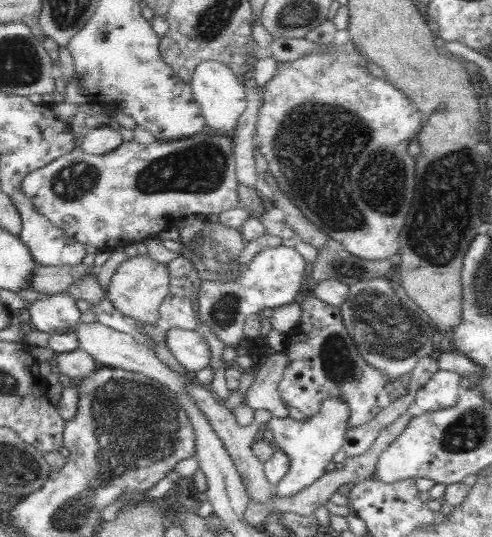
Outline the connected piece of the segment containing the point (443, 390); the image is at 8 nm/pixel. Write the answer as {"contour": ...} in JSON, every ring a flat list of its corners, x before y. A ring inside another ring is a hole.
{"contour":[[450,370,435,371,429,380,416,390,415,404,423,412,453,406,457,402,458,394,460,394,460,377,460,374]]}

